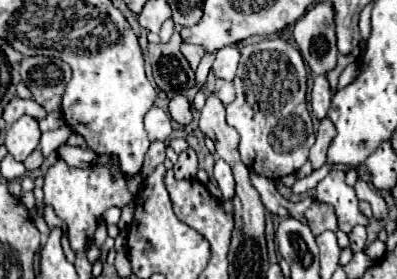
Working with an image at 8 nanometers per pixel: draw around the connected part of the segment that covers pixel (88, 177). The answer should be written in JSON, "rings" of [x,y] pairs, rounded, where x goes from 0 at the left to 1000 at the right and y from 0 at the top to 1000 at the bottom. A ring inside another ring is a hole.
{"rings":[[[164,573],[139,581],[113,624],[113,731],[134,738],[144,774],[169,803],[174,875],[189,903],[209,903],[209,889],[234,860],[239,817],[254,789],[254,767],[280,746],[310,746],[335,731],[340,703],[320,674],[320,645],[310,631],[285,638],[275,595],[234,595],[234,602],[179,602]]]}

